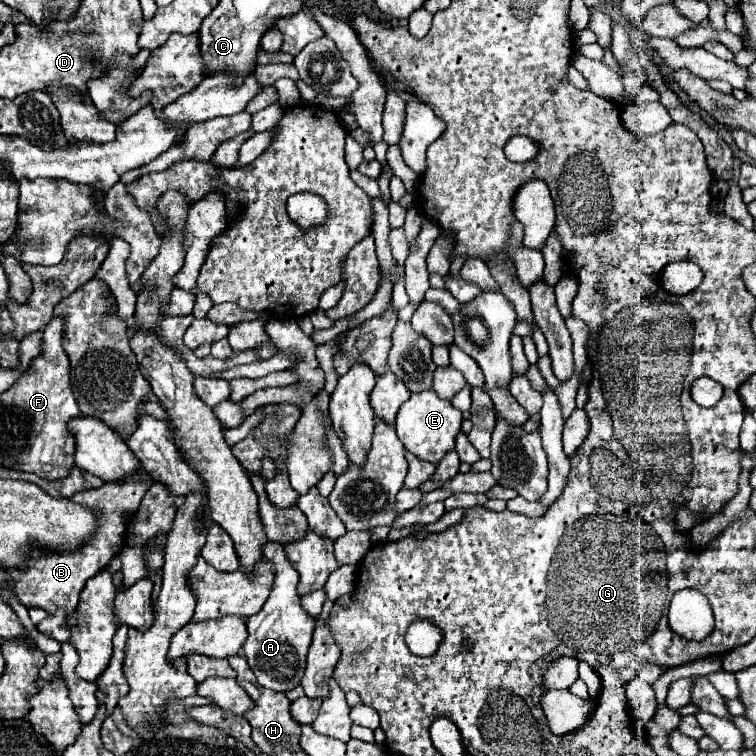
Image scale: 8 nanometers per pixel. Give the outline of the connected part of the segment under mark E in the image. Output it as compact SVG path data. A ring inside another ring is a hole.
M425 390L411 394L411 398L399 408L395 430L399 440L411 454L415 454L421 460L439 464L439 460L447 452L455 450L455 436L461 430L461 422L461 412L449 400L441 400L435 390Z

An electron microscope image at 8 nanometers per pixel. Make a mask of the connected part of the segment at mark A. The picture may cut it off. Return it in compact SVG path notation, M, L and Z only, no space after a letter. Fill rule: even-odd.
M267 542L263 546L263 554L275 566L273 590L271 590L267 602L263 604L263 608L257 614L253 614L251 618L247 618L249 638L243 646L243 652L249 662L249 668L253 670L257 682L263 688L269 688L275 692L287 692L287 690L299 686L299 682L303 678L305 658L307 658L307 648L311 644L315 618L309 616L299 602L299 596L297 596L299 574L287 560L285 548L281 544Z

